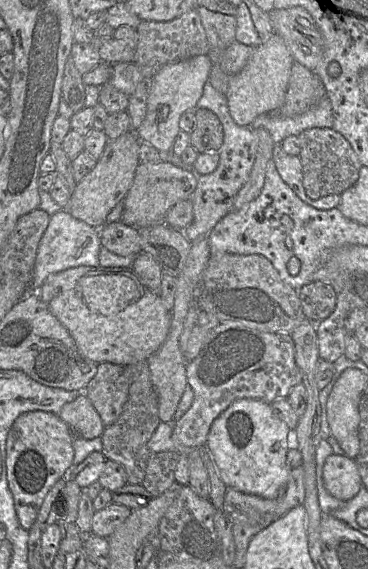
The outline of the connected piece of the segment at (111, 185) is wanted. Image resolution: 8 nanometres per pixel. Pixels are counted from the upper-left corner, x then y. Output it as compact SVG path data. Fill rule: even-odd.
M132 130L108 140L94 168L76 183L67 210L73 217L92 227L100 227L117 203L124 199L139 161L140 140Z

